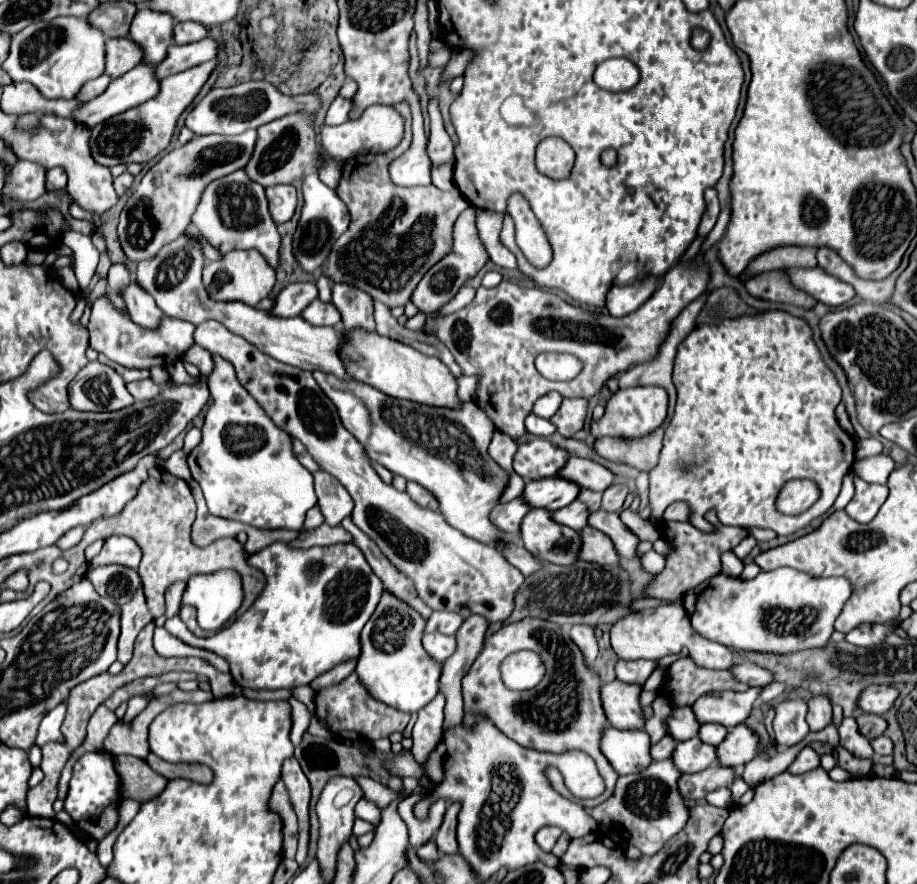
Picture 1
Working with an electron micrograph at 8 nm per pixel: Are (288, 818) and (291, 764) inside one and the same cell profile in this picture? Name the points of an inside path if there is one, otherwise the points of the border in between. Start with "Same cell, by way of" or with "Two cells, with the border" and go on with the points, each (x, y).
Two cells, with the border (280, 781), (283, 781), (283, 784), (287, 789), (289, 800), (291, 801), (293, 810), (296, 812), (298, 818)

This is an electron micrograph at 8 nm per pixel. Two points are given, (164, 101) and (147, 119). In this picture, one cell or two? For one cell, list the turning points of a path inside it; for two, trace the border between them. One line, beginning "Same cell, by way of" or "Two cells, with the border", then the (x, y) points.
Same cell, by way of (154, 110)

